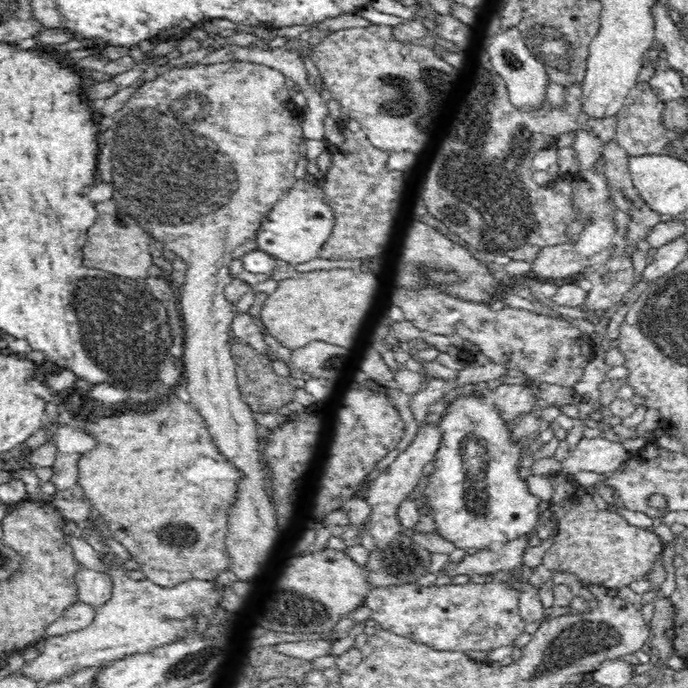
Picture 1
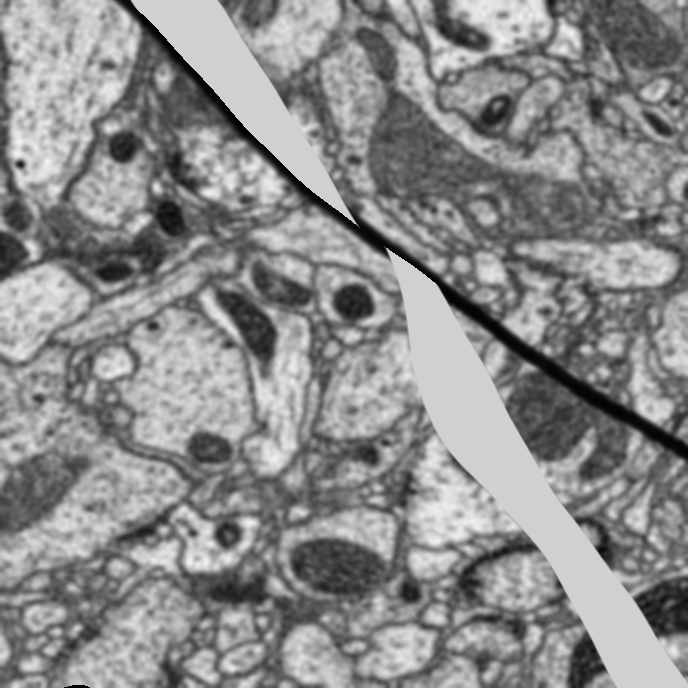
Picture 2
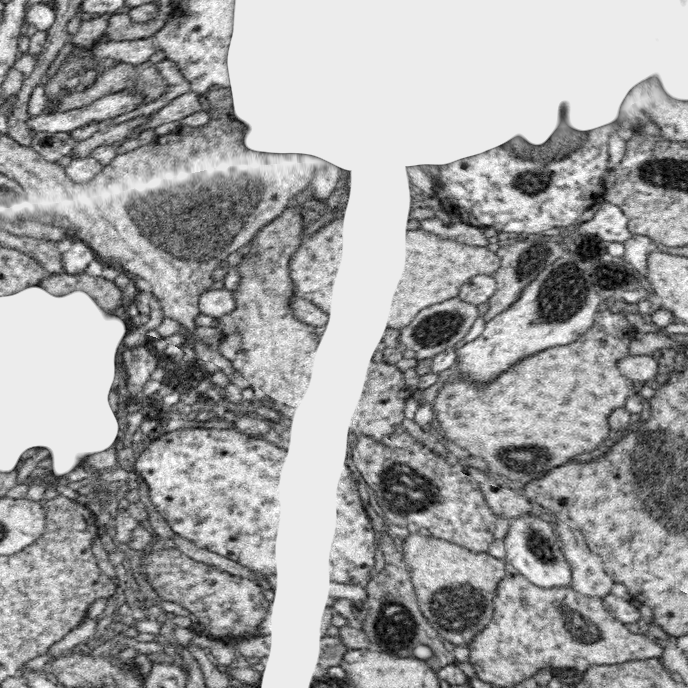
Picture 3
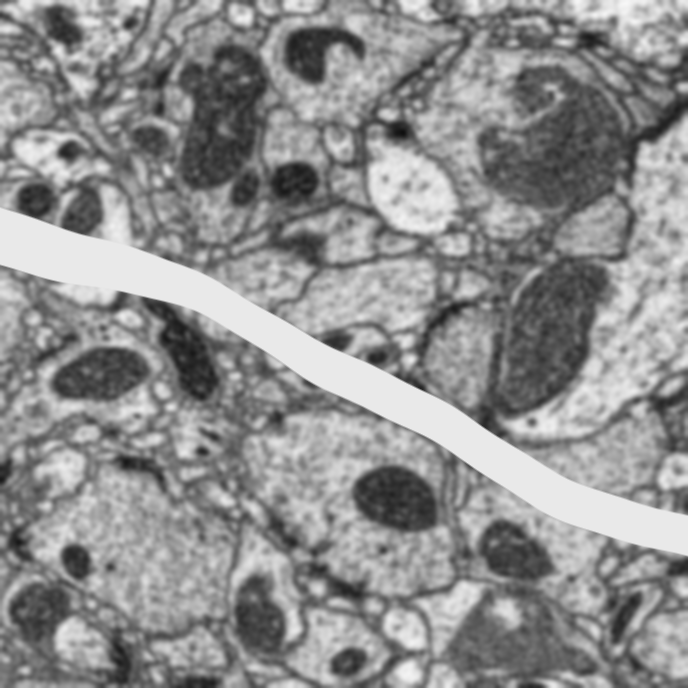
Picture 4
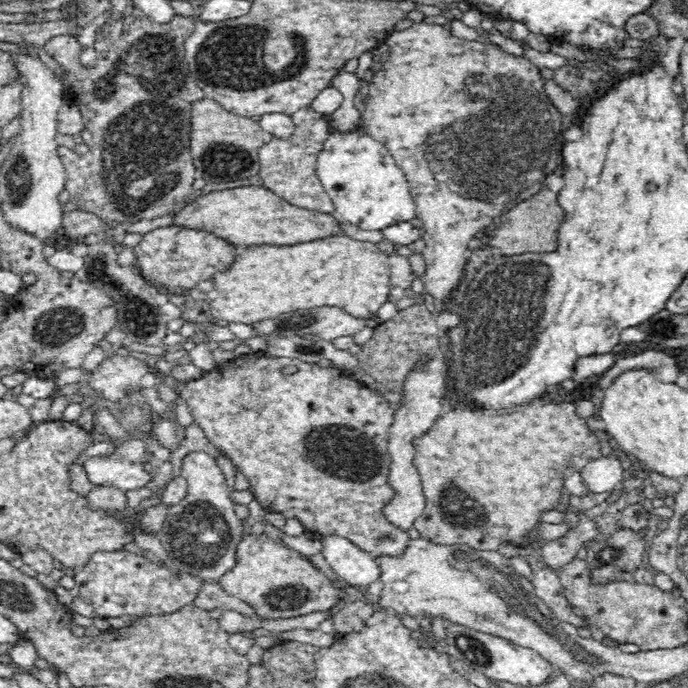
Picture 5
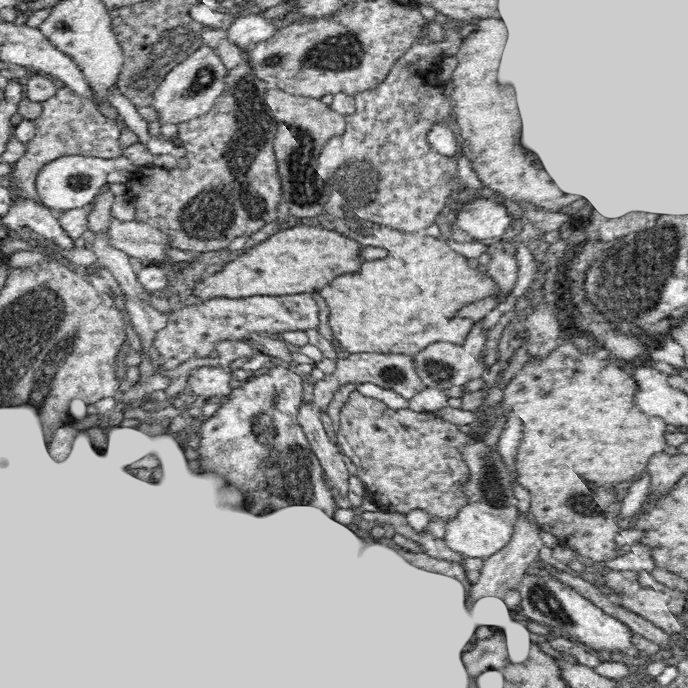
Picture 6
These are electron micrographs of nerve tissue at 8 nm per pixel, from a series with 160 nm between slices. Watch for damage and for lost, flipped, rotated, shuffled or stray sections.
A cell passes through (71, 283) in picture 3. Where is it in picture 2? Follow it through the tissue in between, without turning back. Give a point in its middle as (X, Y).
(638, 263)

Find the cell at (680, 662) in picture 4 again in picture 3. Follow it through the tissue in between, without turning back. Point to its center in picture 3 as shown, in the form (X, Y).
(687, 508)

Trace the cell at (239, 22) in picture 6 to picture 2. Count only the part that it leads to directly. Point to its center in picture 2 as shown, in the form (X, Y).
(569, 44)

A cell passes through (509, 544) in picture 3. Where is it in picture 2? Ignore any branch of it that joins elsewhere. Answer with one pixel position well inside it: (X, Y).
(211, 547)

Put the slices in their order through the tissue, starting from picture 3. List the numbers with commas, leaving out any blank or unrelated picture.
3, 2, 6, 1, 5, 4

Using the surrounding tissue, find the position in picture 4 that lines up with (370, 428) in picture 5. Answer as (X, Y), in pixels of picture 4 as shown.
(413, 470)

